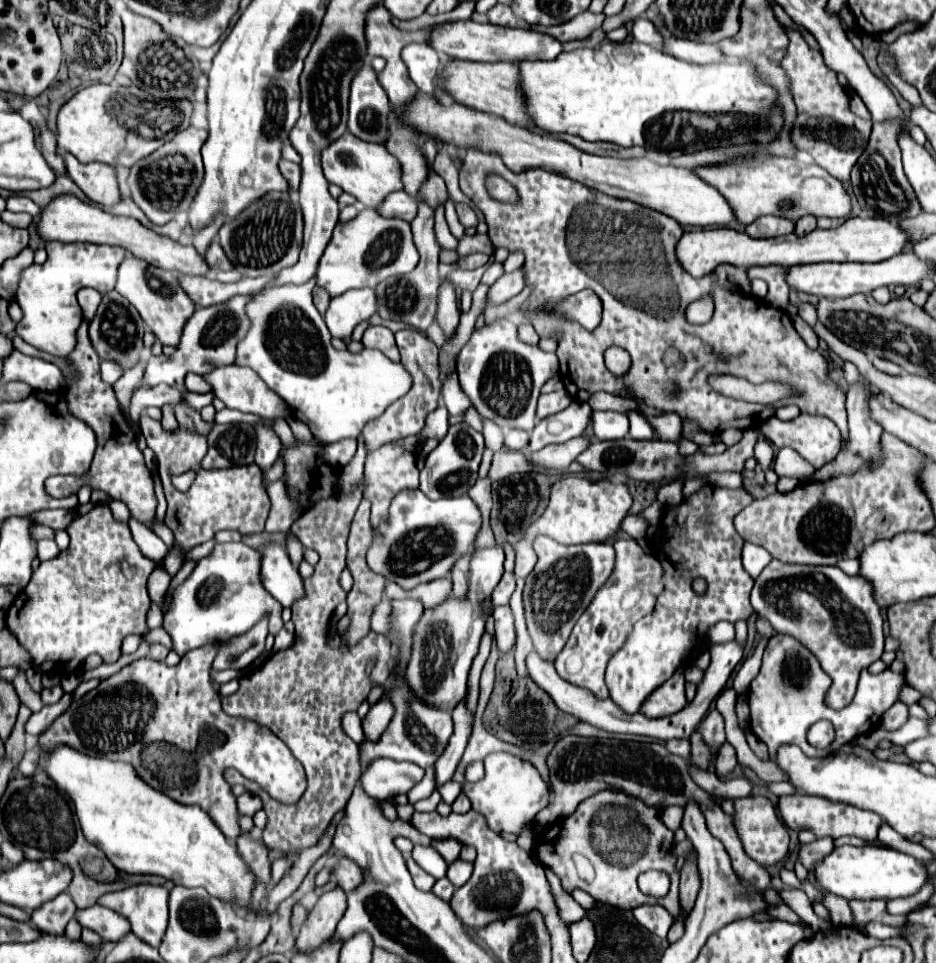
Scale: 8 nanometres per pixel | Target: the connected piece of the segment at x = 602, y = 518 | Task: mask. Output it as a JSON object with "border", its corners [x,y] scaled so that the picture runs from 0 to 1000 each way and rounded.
{"border":[[[603,495],[590,504],[588,522],[583,531],[564,545],[564,553],[549,566],[551,572],[551,589],[549,597],[556,601],[562,601],[564,595],[571,589],[571,570],[568,560],[577,553],[583,553],[585,558],[594,560],[600,566],[615,566],[615,564],[641,564],[647,560],[654,560],[671,535],[675,526],[675,512],[669,502],[654,502],[650,497],[630,499],[624,495]]]}

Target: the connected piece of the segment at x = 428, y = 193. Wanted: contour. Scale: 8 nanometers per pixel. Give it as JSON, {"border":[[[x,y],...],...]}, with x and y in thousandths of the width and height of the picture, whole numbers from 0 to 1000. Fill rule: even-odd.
{"border":[[[464,178],[457,182],[451,198],[449,198],[449,205],[453,209],[457,209],[459,215],[466,215],[468,211],[474,211],[479,207],[479,198],[476,198],[476,192],[472,188],[472,184],[468,184]]]}

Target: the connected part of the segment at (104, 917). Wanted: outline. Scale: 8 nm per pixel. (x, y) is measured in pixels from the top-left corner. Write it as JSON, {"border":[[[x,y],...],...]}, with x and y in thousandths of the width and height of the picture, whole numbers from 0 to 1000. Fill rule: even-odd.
{"border":[[[105,938],[92,944],[83,944],[79,954],[88,961],[88,965],[98,965],[100,969],[105,969],[111,979],[124,979],[139,967],[139,961],[132,952]]]}

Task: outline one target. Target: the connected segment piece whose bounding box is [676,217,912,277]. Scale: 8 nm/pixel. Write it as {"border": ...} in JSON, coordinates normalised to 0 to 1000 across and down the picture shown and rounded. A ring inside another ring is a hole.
{"border":[[[908,225],[895,238],[870,238],[859,246],[850,246],[848,242],[825,248],[803,248],[797,242],[784,238],[752,238],[752,240],[735,240],[726,248],[722,263],[729,277],[739,288],[752,288],[761,283],[769,273],[780,273],[786,277],[806,277],[806,275],[859,275],[859,273],[876,273],[876,271],[919,271],[919,273],[938,273],[951,269],[974,250],[974,244],[962,234],[962,229],[944,229],[936,225]]]}

